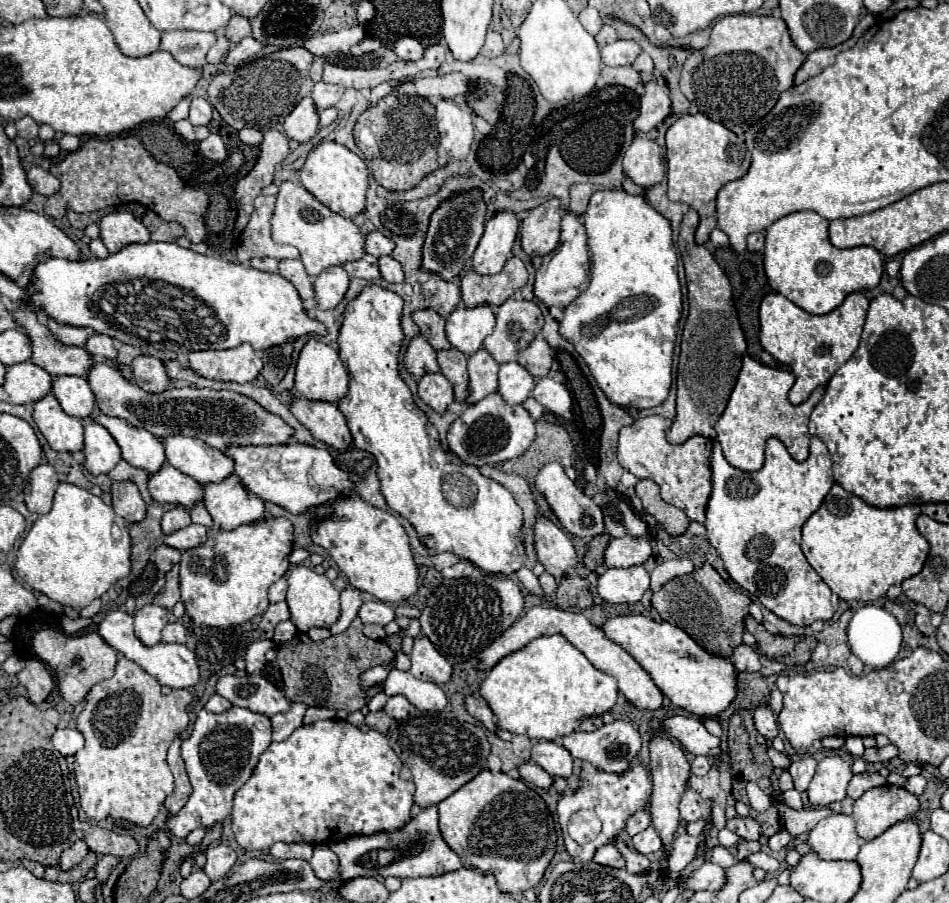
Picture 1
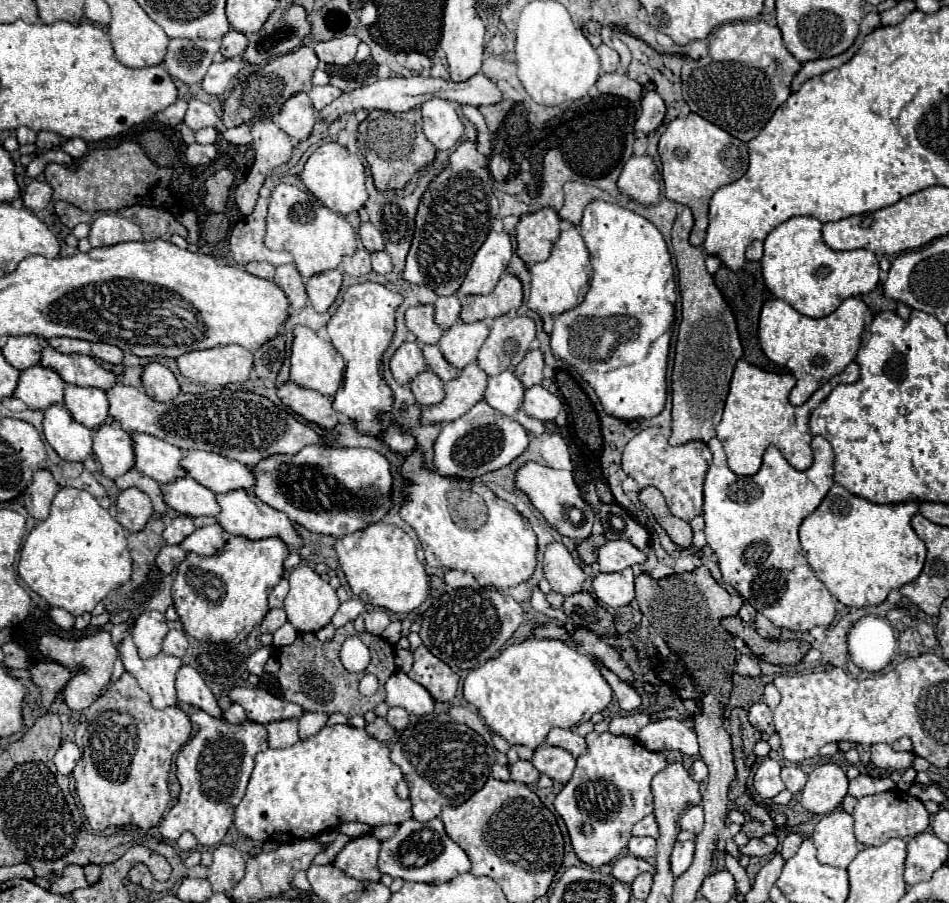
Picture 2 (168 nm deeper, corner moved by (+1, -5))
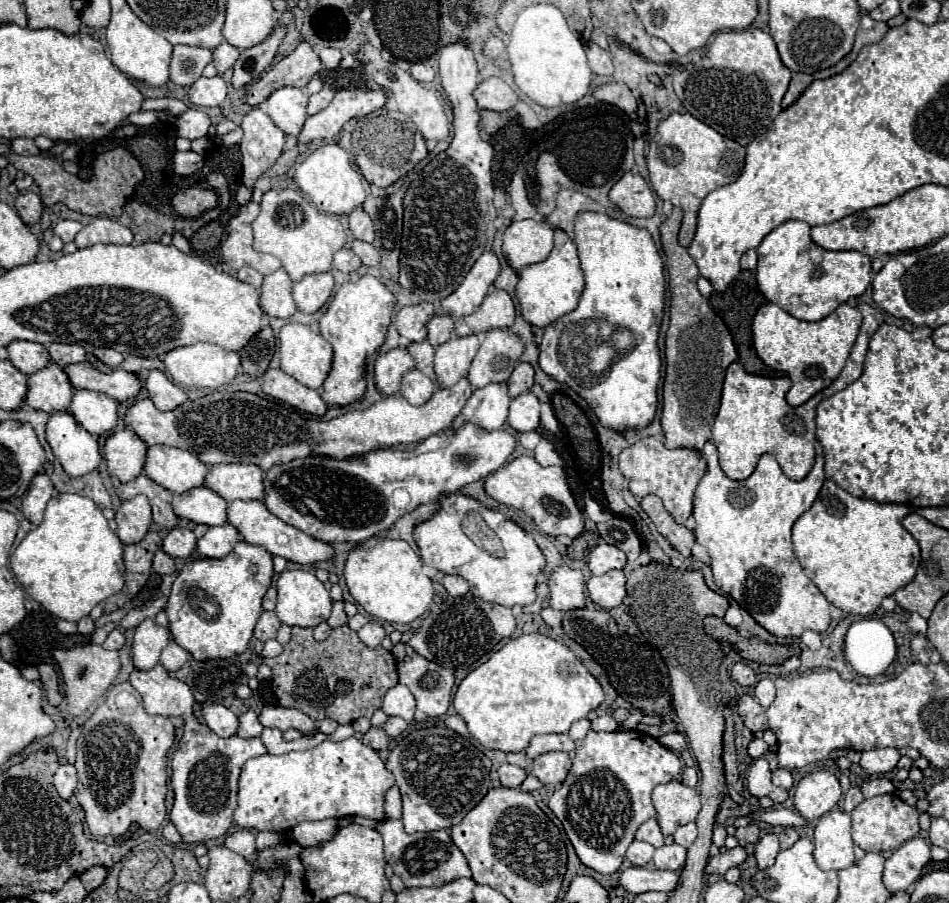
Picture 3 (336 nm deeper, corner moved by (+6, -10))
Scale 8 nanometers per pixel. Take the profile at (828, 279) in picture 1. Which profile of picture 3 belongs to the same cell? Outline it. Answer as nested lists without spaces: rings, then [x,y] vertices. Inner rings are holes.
[[[788,220],[776,226],[758,246],[756,280],[760,292],[770,302],[798,320],[814,322],[832,314],[848,298],[864,294],[872,280],[872,268],[866,254],[856,250],[824,250],[810,238],[810,226],[806,222]]]

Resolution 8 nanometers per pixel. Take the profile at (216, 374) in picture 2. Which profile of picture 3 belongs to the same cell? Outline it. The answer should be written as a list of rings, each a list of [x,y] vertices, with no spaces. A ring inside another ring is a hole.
[[[196,342],[190,346],[174,348],[162,356],[162,362],[174,382],[178,382],[182,386],[198,386],[198,388],[212,388],[212,390],[232,382],[232,378],[236,376],[238,368],[240,368],[240,358],[236,352],[228,352],[228,350],[224,350],[216,344],[208,344],[208,342]]]

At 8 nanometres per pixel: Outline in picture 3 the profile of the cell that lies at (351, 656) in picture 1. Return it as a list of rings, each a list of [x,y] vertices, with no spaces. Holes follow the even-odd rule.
[[[348,626],[334,628],[324,642],[316,642],[312,628],[292,628],[292,638],[276,658],[262,658],[272,668],[272,688],[282,706],[298,708],[314,720],[332,718],[338,724],[352,724],[356,718],[370,718],[382,706],[384,694],[398,684],[396,660],[384,648],[362,646]]]

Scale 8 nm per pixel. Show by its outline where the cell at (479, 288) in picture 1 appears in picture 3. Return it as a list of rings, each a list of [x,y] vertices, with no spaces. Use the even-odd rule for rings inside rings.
[[[492,282],[488,294],[484,296],[484,302],[482,300],[482,306],[474,314],[456,320],[456,336],[482,334],[490,328],[510,328],[514,324],[512,298],[508,296],[508,292],[496,289]]]

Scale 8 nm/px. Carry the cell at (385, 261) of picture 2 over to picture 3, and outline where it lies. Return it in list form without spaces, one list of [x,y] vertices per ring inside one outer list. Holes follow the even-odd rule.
[[[354,240],[354,242],[352,242],[352,250],[362,258],[362,262],[364,262],[366,266],[376,266],[376,264],[380,262],[378,250],[376,250],[372,244],[364,242],[364,240]]]

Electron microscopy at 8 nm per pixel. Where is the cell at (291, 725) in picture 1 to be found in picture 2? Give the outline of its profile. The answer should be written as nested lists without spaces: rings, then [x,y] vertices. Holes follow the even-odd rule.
[[[295,719],[273,721],[273,723],[267,725],[267,731],[269,731],[269,747],[275,747],[275,749],[291,747],[299,741],[297,721]]]

